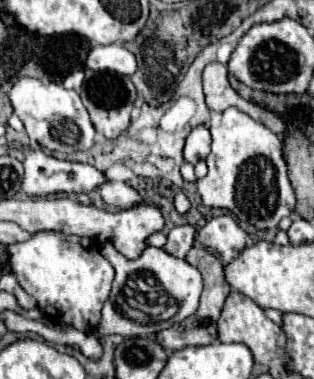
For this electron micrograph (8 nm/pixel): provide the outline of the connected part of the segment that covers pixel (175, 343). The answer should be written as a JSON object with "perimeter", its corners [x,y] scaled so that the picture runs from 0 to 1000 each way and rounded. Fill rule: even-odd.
{"perimeter":[[[615,652],[596,673],[596,689],[608,699],[621,699],[640,726],[646,726],[646,773],[640,773],[640,799],[634,799],[634,815],[621,831],[596,836],[583,852],[557,858],[557,863],[538,863],[538,868],[519,868],[500,879],[500,905],[519,910],[519,921],[532,926],[564,926],[564,921],[583,921],[583,916],[602,916],[602,910],[666,910],[666,905],[685,905],[697,894],[691,884],[691,842],[704,831],[704,815],[717,805],[717,789],[729,778],[729,747],[717,741],[717,704],[710,694],[697,689],[697,678],[646,662],[640,652]]]}

